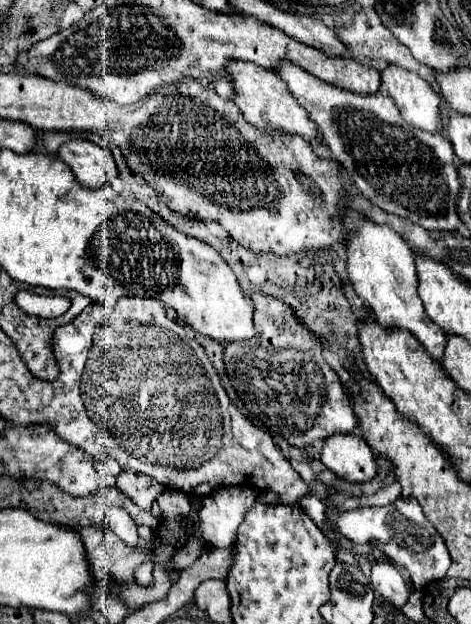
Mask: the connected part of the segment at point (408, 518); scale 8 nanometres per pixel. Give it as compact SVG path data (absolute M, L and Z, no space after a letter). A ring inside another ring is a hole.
M400 497L384 507L362 507L342 515L332 515L330 523L350 541L354 543L374 543L388 559L406 567L410 571L410 579L418 591L422 591L428 583L436 579L444 579L450 567L450 553L444 545L440 533L432 527L432 523L422 513L420 503L416 499Z

